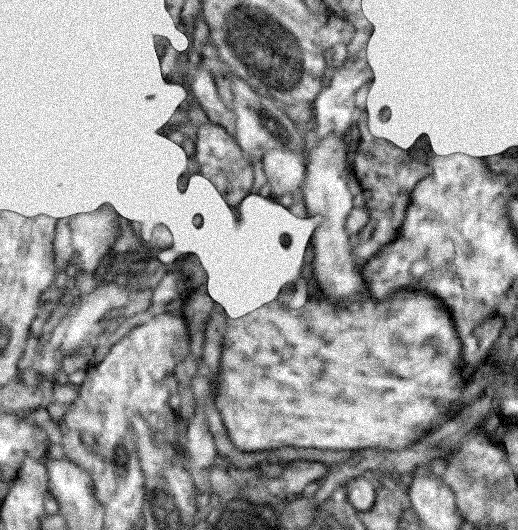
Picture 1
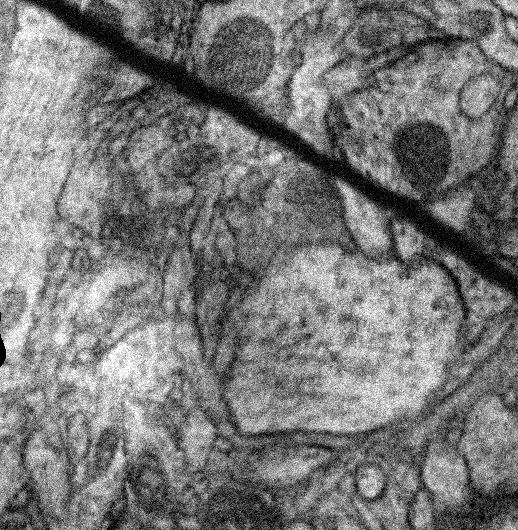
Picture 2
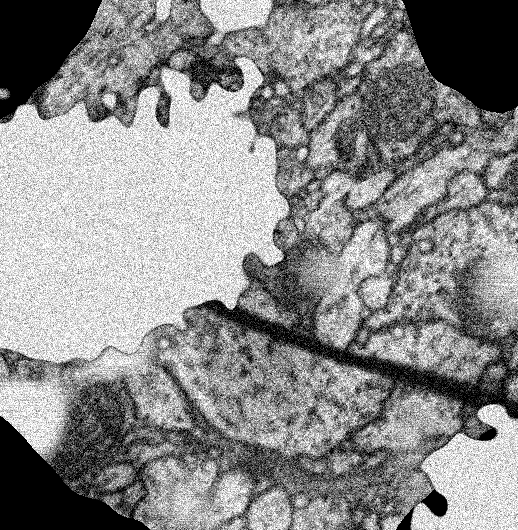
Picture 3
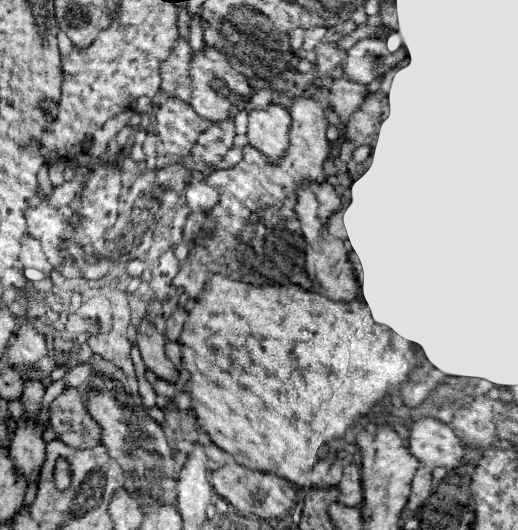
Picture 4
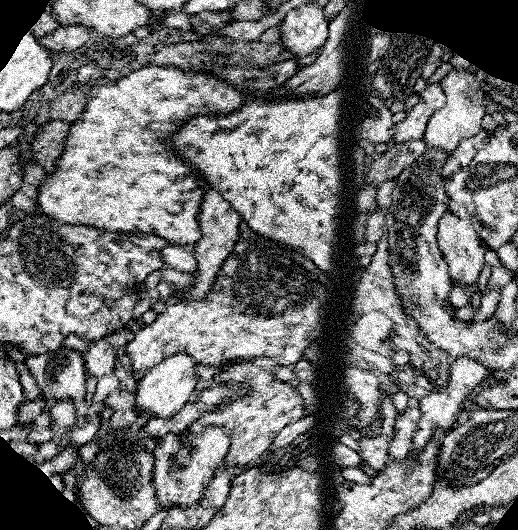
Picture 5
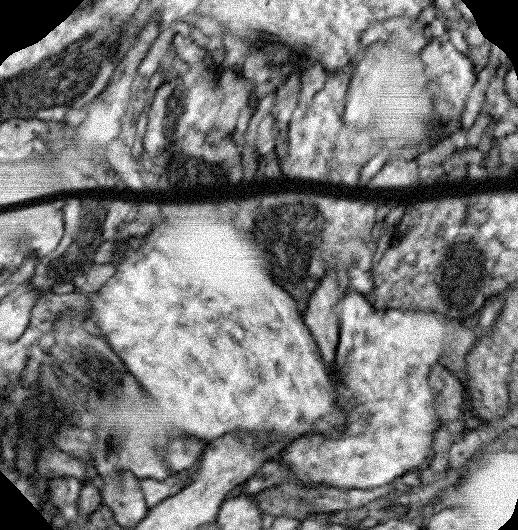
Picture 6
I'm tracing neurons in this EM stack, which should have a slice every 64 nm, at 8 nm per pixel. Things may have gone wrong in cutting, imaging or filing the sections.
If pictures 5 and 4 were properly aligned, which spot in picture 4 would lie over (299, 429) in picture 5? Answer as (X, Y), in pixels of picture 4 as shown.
(148, 140)

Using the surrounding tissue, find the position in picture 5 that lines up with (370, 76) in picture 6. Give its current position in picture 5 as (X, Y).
(201, 484)

